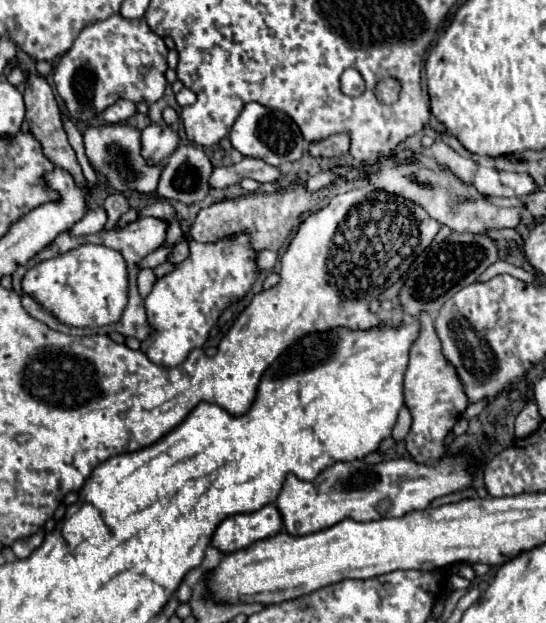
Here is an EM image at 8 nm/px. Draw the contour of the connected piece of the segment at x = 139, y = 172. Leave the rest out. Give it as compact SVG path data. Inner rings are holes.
M106 124L106 126L88 126L84 130L84 148L92 168L106 178L106 182L116 192L136 192L136 194L152 194L164 170L164 164L148 164L140 150L140 130L128 124Z

